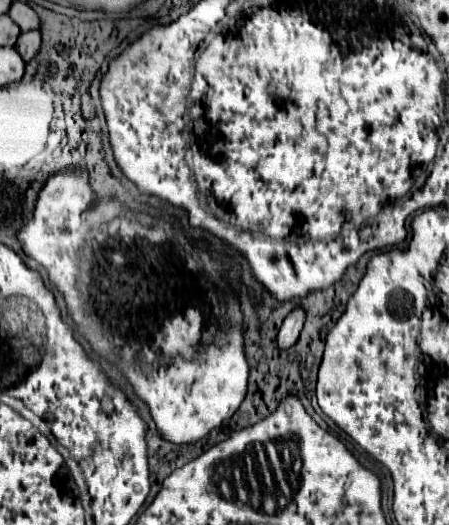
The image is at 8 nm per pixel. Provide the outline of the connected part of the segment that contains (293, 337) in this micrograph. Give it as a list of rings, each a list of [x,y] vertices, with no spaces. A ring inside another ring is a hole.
[[[294,307],[286,315],[286,319],[284,319],[282,327],[280,327],[280,333],[278,333],[278,347],[280,349],[286,349],[286,347],[290,347],[290,345],[294,345],[298,341],[304,319],[306,319],[306,313],[304,313],[302,307]]]

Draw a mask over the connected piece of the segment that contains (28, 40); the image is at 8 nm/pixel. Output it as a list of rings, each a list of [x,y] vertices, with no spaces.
[[[28,31],[28,33],[22,33],[18,43],[16,43],[16,51],[20,53],[20,57],[28,63],[32,61],[38,51],[40,51],[40,31]]]

